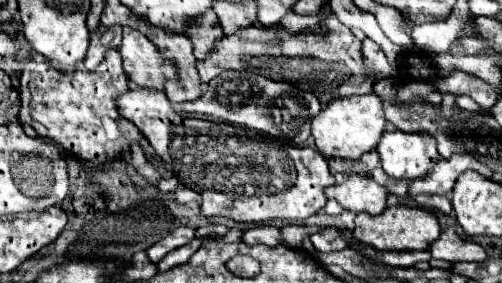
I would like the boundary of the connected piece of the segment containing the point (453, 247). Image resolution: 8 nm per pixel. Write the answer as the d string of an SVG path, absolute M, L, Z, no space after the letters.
M446 228L440 234L440 238L434 242L430 252L432 252L432 258L446 260L446 262L452 262L452 264L486 260L486 250L472 240L460 238L454 228Z

